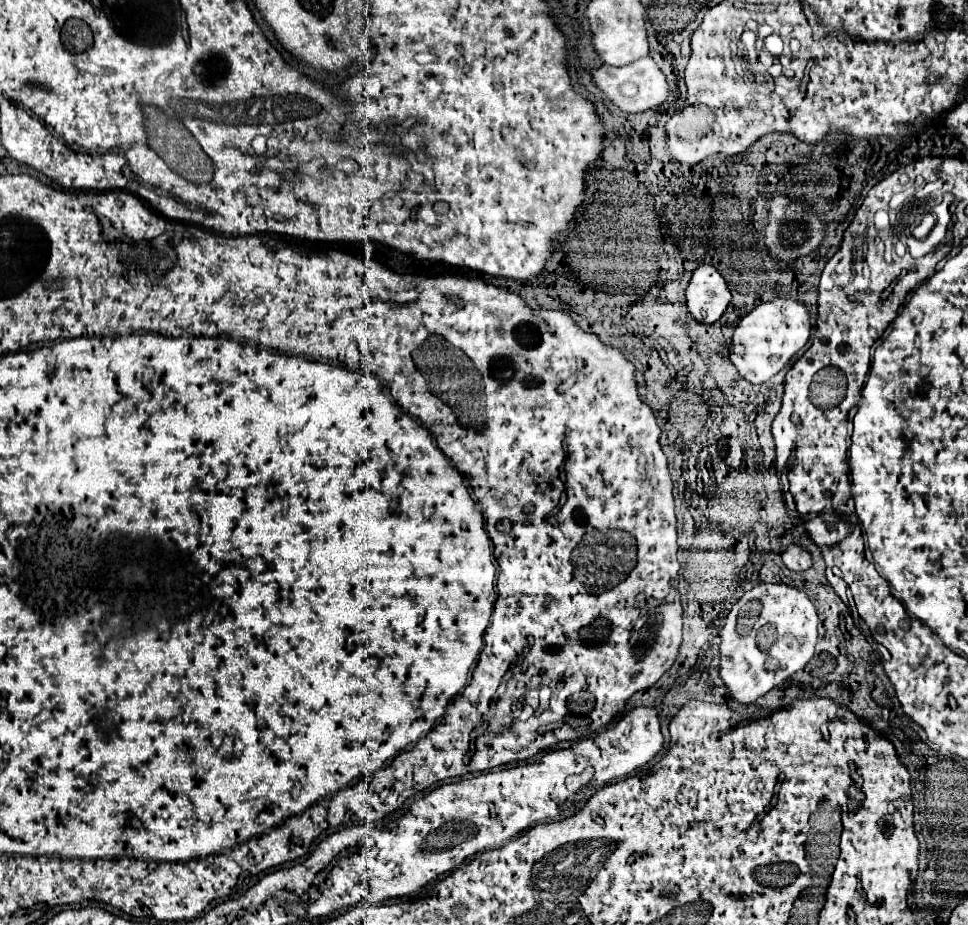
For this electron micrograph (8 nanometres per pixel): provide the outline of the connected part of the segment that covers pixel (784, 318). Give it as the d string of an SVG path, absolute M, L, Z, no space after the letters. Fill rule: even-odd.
M777 296L769 302L761 302L747 316L741 318L733 334L729 358L745 380L749 380L751 384L763 384L807 344L809 334L809 306L793 296Z

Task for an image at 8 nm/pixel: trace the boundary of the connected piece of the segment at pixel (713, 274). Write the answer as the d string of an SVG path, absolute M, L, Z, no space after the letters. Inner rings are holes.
M701 264L695 268L685 292L689 312L701 322L715 322L727 310L731 292L725 278L713 264Z

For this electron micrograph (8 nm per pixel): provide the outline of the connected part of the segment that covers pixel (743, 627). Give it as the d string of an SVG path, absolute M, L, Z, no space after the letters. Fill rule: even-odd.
M757 584L749 592L745 592L731 608L727 622L721 630L721 678L729 690L729 698L741 702L741 704L751 704L759 696L767 694L771 688L783 684L791 674L801 670L815 652L817 644L817 626L819 626L819 614L809 596L787 584Z

